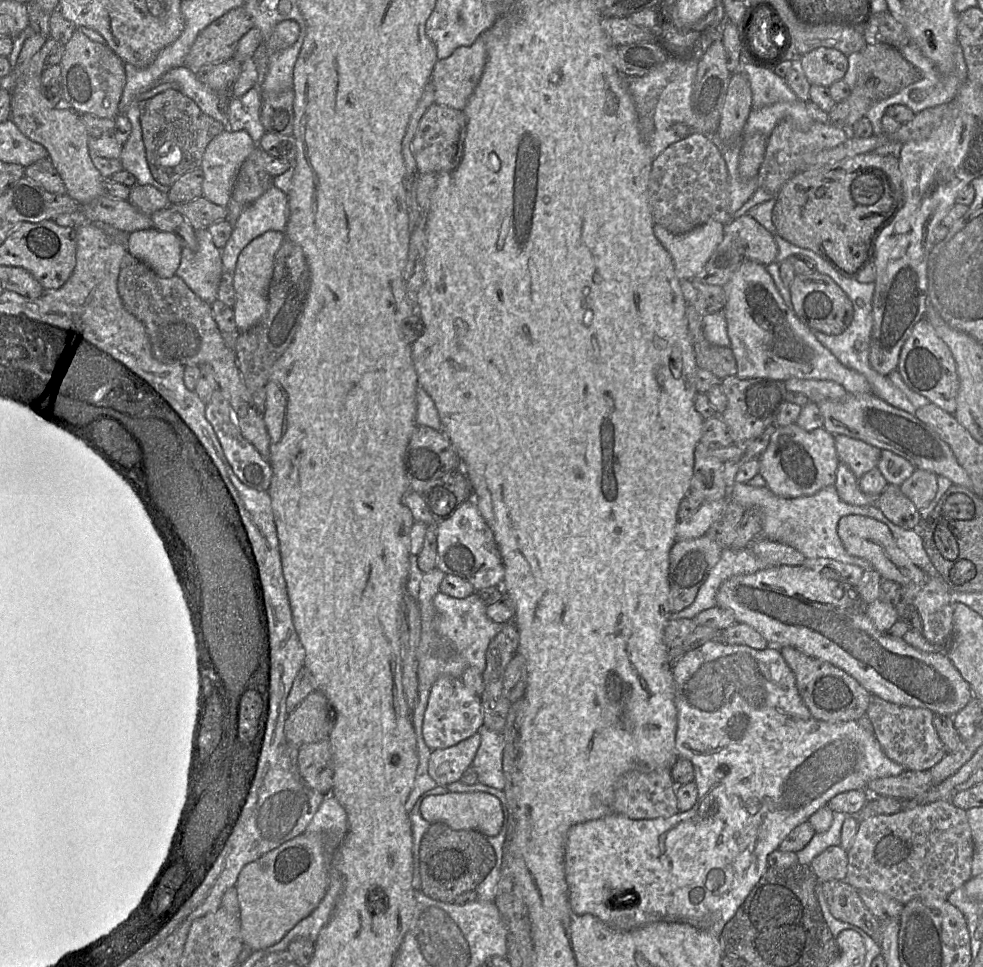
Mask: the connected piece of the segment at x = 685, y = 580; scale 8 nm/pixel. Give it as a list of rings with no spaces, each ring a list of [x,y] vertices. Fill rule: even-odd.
[[[707,535],[691,540],[678,540],[670,551],[668,581],[670,610],[676,613],[691,606],[710,571],[718,563],[722,548]]]

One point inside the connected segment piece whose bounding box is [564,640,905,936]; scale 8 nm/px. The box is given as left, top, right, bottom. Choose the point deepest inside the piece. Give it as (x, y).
(763, 764)

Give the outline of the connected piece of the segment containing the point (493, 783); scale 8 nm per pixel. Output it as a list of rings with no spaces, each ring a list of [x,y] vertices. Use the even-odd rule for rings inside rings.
[[[486,726],[478,730],[480,745],[470,768],[477,773],[478,783],[503,790],[505,777],[503,773],[504,737]]]

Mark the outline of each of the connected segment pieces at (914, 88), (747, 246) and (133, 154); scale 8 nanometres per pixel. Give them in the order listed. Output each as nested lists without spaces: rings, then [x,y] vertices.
[[[912,42],[901,49],[902,55],[905,60],[916,68],[920,73],[920,79],[916,82],[909,84],[892,96],[875,103],[866,113],[865,117],[869,119],[873,128],[873,136],[883,135],[882,131],[882,118],[886,114],[887,109],[892,105],[904,105],[908,107],[914,115],[921,111],[946,104],[953,100],[959,88],[961,87],[961,80],[958,77],[949,77],[943,80],[934,64],[927,59],[919,50],[919,48]]]
[[[749,214],[734,218],[724,226],[725,233],[734,238],[746,260],[764,266],[776,260],[778,246],[773,234]]]
[[[139,94],[135,97],[124,113],[131,124],[131,132],[123,144],[120,160],[123,170],[133,174],[139,185],[161,185],[151,174],[149,169],[145,147],[142,139],[142,130],[139,120]]]

